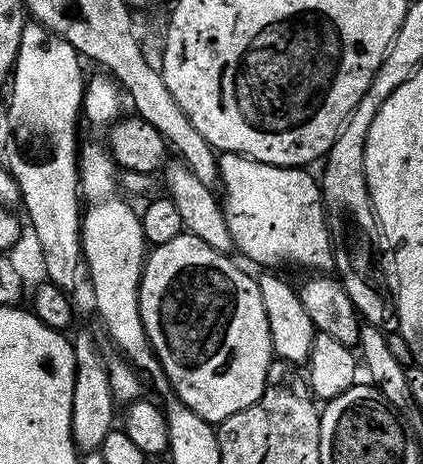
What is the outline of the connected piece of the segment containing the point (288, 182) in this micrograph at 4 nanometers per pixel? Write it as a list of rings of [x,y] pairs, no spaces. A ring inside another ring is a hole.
[[[219,153],[217,157],[217,181],[221,186],[223,184],[223,193],[221,189],[221,204],[223,214],[228,223],[229,235],[234,241],[234,248],[244,253],[251,261],[263,265],[259,267],[279,267],[275,265],[300,265],[303,269],[315,269],[316,274],[327,275],[334,270],[335,256],[331,246],[331,232],[327,229],[327,214],[323,211],[323,190],[320,182],[315,181],[307,174],[308,170],[303,167],[288,167],[285,165],[266,165],[260,161],[255,161],[251,157],[245,157],[242,153]]]

